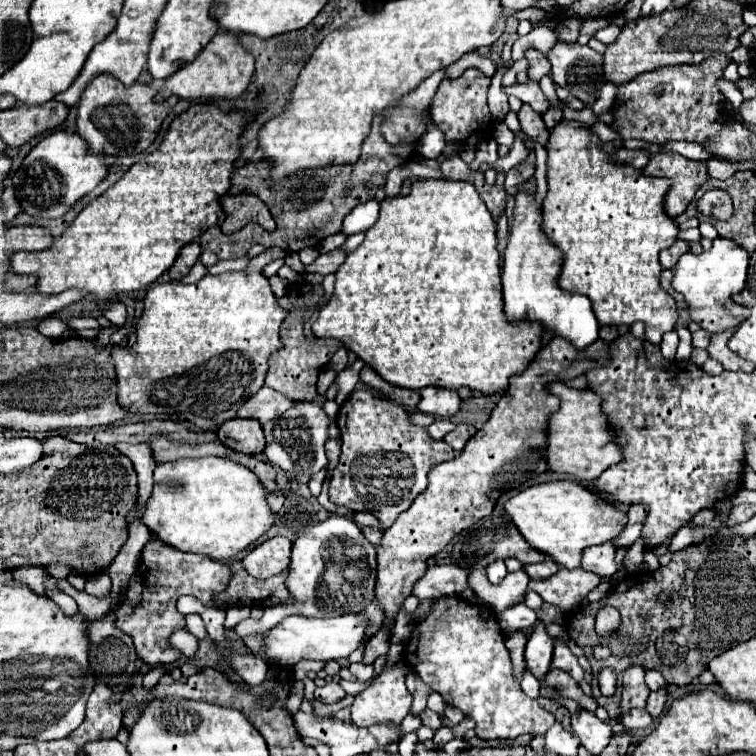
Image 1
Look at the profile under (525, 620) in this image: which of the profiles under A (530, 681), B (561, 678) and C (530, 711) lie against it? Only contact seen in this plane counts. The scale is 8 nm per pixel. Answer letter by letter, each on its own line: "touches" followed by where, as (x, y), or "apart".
A: apart
B: apart
C: touches (499, 625)

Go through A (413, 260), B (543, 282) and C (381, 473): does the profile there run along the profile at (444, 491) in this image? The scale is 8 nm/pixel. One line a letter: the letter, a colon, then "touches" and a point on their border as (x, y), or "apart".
A: touches (522, 372)
B: touches (573, 346)
C: touches (422, 490)

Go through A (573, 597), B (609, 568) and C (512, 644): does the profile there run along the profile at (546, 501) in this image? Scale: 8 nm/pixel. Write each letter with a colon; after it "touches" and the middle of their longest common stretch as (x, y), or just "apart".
A: touches (568, 568)
B: touches (590, 546)
C: apart

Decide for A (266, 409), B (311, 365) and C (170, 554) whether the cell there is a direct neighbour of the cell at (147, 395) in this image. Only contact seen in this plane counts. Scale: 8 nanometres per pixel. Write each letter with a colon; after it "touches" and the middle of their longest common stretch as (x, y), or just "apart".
A: touches (248, 398)
B: touches (278, 350)
C: apart

